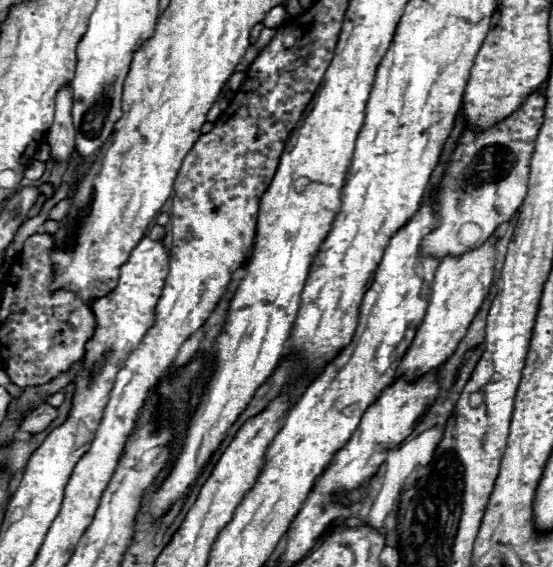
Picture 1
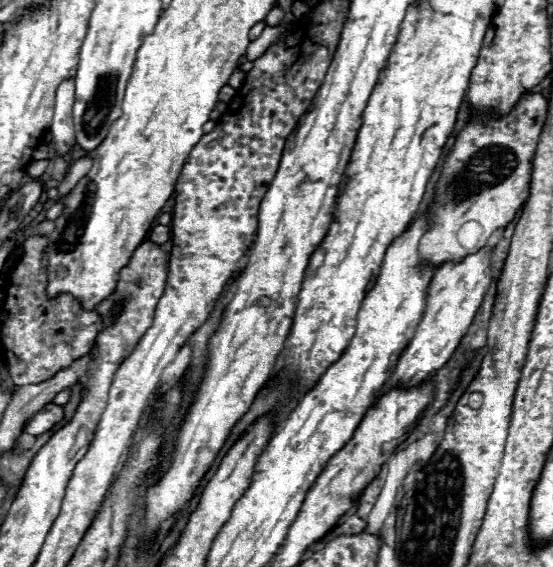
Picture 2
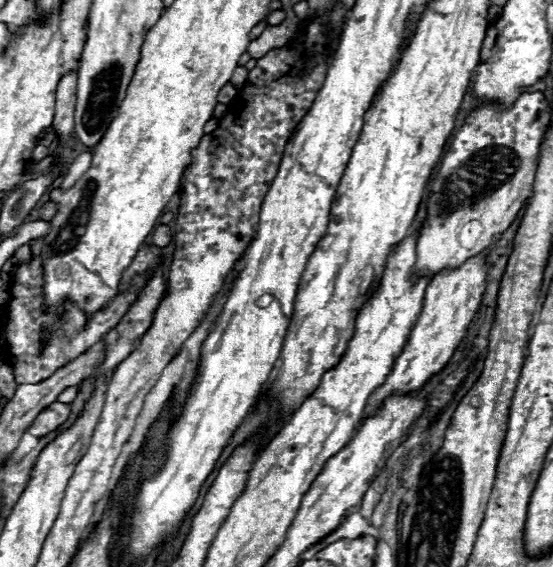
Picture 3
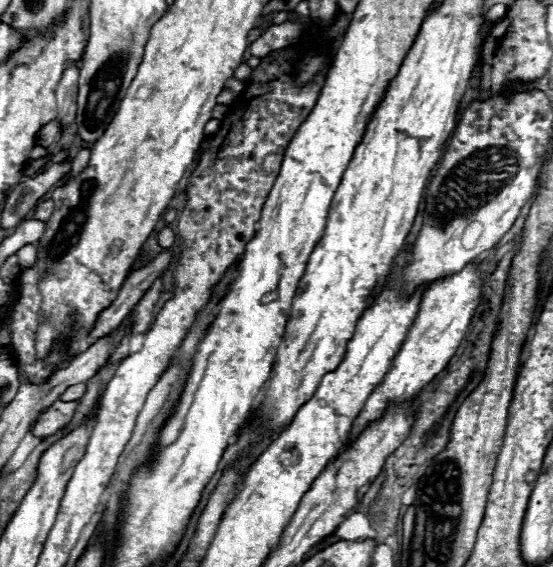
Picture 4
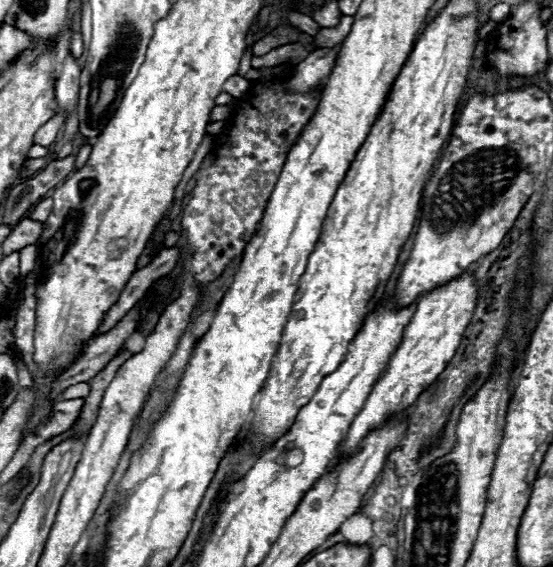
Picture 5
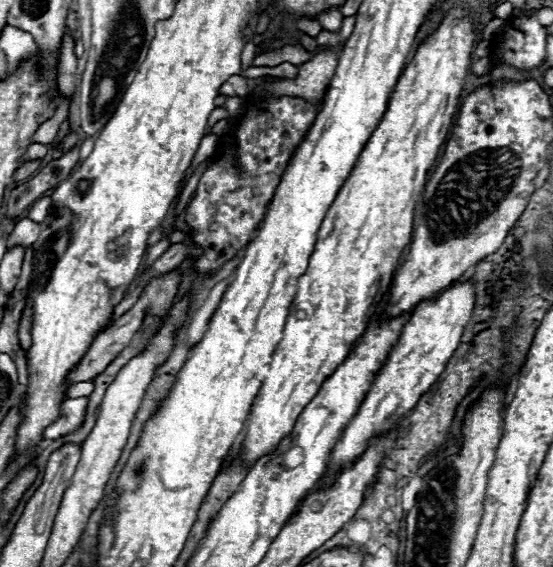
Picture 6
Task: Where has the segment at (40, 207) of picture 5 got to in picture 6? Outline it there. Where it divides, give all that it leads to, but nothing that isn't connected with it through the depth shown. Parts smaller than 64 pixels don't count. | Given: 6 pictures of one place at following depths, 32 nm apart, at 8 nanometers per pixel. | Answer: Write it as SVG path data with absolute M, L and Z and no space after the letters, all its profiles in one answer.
M43 196L38 199L28 210L28 218L35 222L42 222L48 215L48 210L52 206L52 199L48 196Z

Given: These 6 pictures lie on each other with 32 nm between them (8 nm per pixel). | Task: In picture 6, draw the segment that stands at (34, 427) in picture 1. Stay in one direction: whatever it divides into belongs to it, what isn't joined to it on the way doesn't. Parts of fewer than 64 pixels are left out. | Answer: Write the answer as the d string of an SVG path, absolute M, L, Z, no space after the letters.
M82 396L82 398L68 398L64 404L62 404L62 414L60 418L46 428L44 432L44 438L62 438L62 436L68 436L72 432L76 432L84 420L86 420L86 408L88 408L88 398Z

